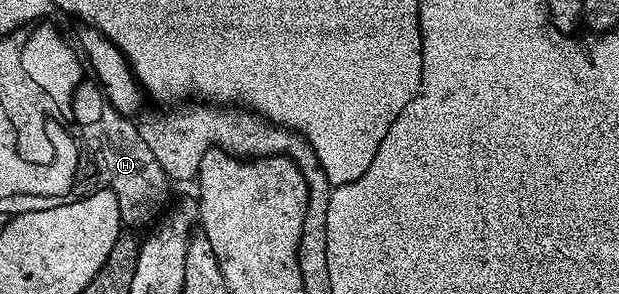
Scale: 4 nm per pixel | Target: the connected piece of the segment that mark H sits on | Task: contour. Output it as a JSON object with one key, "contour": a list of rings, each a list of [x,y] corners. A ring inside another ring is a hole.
{"contour":[[[89,88],[85,96],[77,96],[77,100],[81,100],[81,104],[77,104],[77,120],[81,120],[81,132],[77,132],[77,136],[81,136],[81,148],[85,148],[85,156],[89,156],[85,164],[93,164],[93,168],[101,172],[101,176],[97,176],[97,187],[115,194],[126,229],[148,229],[170,203],[168,174],[155,162],[155,154],[147,150],[147,142],[139,138],[139,130],[121,124],[121,120],[101,104],[101,96],[97,96],[93,88]]]}

